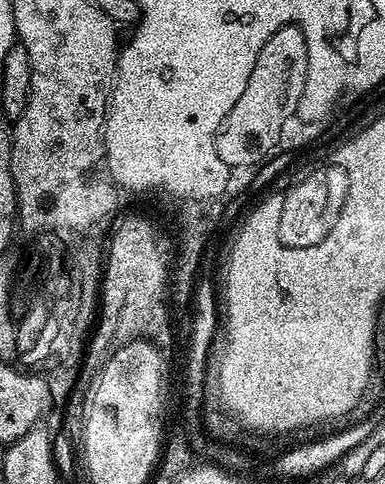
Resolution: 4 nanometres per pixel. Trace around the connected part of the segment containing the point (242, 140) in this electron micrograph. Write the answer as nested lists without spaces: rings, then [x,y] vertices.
[[[294,25],[277,29],[277,33],[265,41],[261,53],[257,53],[255,68],[253,73],[249,73],[249,81],[245,84],[241,98],[235,102],[233,109],[229,109],[225,121],[219,126],[219,132],[215,134],[221,159],[238,169],[262,164],[280,146],[279,134],[287,118],[291,119],[296,114],[306,80],[305,33]]]

